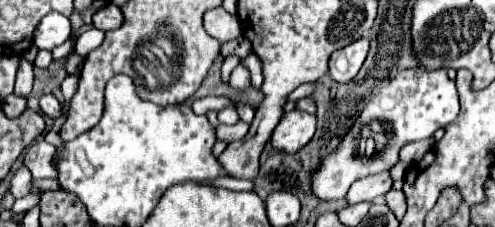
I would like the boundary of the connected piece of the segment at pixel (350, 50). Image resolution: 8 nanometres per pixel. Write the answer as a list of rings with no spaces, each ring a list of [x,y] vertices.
[[[361,38],[357,42],[351,42],[351,46],[345,46],[335,54],[331,54],[331,62],[329,62],[331,78],[341,84],[353,80],[359,68],[363,66],[367,52],[369,52],[369,40]]]

